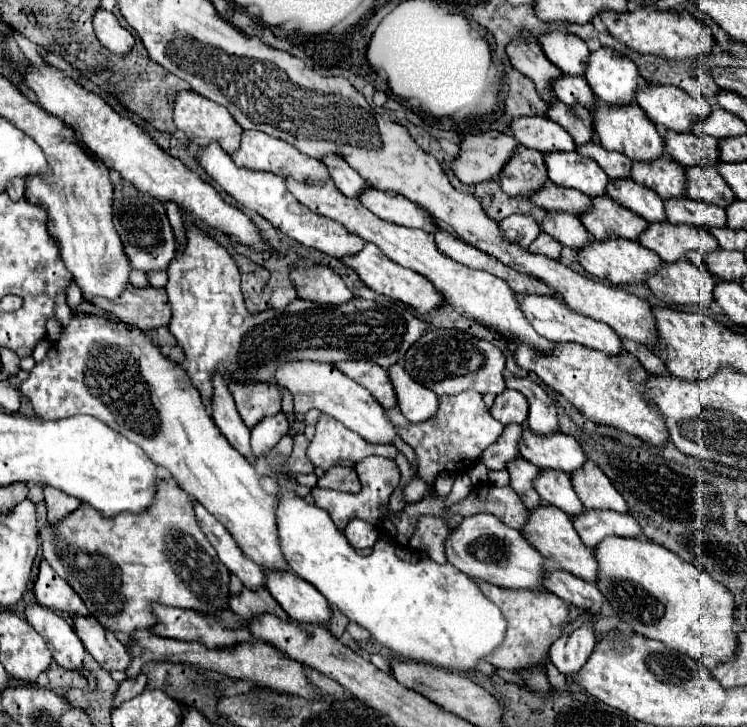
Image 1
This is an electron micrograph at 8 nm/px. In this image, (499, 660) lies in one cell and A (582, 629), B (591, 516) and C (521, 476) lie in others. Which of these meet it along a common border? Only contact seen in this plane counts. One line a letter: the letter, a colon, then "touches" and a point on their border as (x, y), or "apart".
A: touches (558, 637)
B: apart
C: apart

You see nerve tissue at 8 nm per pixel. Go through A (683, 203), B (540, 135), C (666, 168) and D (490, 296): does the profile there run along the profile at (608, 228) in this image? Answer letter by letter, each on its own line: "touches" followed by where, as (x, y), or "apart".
A: apart
B: apart
C: apart
D: apart

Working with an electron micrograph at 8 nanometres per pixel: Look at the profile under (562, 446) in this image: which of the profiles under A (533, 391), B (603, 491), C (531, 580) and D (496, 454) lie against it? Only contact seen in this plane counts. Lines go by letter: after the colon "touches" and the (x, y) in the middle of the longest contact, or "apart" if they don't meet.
A: touches (539, 432)
B: touches (581, 468)
C: apart
D: touches (519, 441)

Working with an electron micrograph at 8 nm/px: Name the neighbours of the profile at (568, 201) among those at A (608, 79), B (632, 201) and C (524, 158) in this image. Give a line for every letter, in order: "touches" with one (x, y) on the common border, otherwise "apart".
A: apart
B: apart
C: touches (539, 188)

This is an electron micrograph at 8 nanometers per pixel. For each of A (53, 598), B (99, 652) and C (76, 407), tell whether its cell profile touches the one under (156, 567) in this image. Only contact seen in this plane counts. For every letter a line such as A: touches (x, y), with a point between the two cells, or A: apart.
A: touches (68, 584)
B: touches (105, 626)
C: touches (181, 488)

